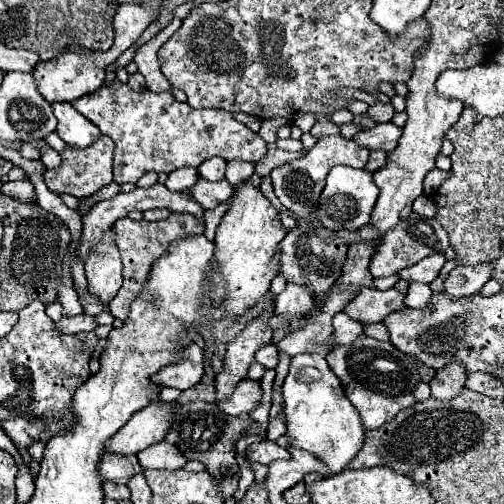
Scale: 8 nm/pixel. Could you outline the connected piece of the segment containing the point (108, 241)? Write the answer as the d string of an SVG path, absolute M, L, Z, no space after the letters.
M112 229L104 231L104 237L98 241L92 253L94 255L86 259L88 263L84 263L88 291L108 309L110 299L114 299L114 295L122 287L122 261L114 243Z

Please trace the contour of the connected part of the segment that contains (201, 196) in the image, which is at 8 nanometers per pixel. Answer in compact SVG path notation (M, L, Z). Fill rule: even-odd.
M198 179L198 183L190 189L190 195L204 207L204 209L216 209L220 203L226 203L232 197L234 189L232 185L222 179L222 181L206 181L206 179Z

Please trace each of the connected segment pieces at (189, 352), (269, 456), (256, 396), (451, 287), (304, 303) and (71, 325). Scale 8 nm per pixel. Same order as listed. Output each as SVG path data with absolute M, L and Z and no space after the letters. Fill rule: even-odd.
M194 343L184 351L182 363L168 365L154 373L152 381L160 387L176 387L176 389L188 389L196 385L204 375L204 351Z
M262 441L262 443L250 445L246 449L246 457L248 457L248 461L262 463L262 465L270 465L276 459L290 459L290 453L288 453L288 449L278 447L272 441Z
M242 379L238 383L238 387L234 389L234 393L230 395L230 399L226 403L222 403L222 411L226 415L250 415L262 401L262 387L260 381L254 379Z
M486 263L478 265L458 265L450 271L446 279L446 293L452 299L470 297L482 289L482 285L492 277L492 267Z
M288 283L282 293L274 297L274 309L278 313L288 313L288 315L300 315L308 313L314 305L314 297L306 287L298 287L298 283Z
M86 313L76 315L76 317L62 317L54 325L62 333L82 333L82 331L94 331L98 327L96 317L90 317Z

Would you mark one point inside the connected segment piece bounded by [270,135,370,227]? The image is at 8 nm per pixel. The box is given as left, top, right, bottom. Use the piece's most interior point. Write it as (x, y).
(298, 185)

